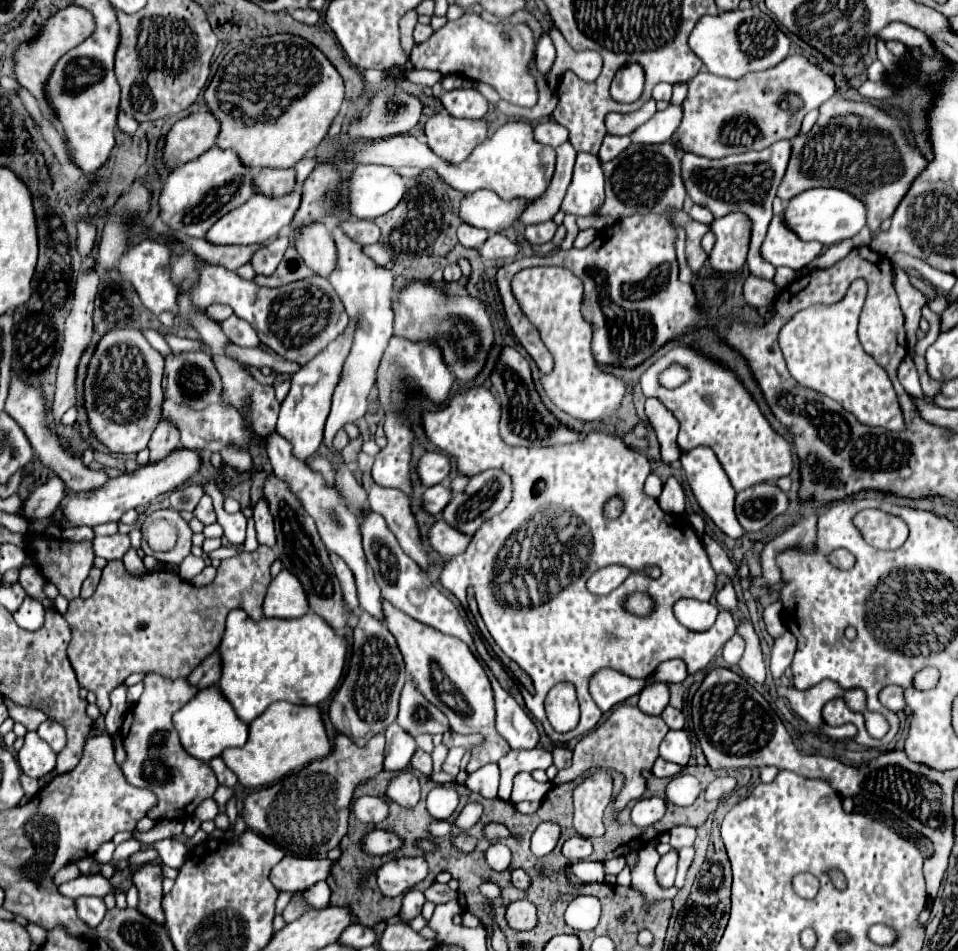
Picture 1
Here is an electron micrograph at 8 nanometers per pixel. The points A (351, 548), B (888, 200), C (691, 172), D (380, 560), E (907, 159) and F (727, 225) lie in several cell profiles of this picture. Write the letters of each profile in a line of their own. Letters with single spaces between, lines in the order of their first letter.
A
B E
C
D
F

